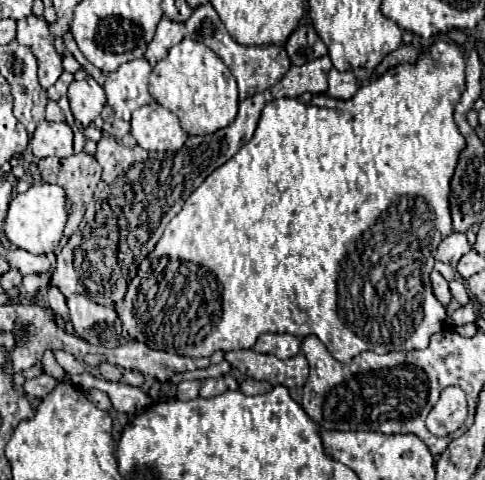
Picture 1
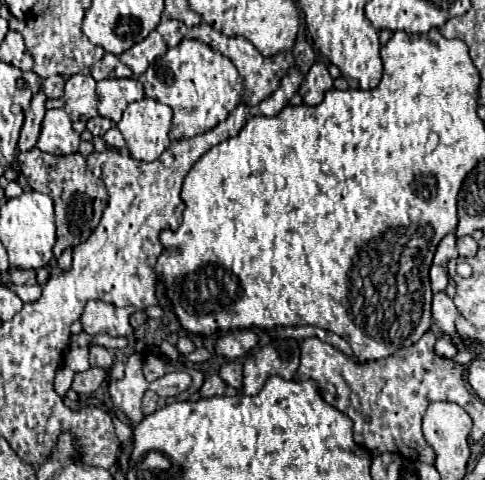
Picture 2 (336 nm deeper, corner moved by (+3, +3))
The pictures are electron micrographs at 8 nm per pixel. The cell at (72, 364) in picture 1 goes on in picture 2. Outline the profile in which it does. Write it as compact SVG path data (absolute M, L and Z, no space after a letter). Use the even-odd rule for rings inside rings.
M132 354L126 362L126 376L122 380L110 380L110 396L114 404L134 424L138 424L144 418L140 402L146 388L148 388L148 382L144 380L144 374L142 374L142 356Z

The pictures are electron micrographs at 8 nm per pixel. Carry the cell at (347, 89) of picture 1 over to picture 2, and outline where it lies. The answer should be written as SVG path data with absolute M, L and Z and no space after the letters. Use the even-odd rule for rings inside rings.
M316 62L310 72L304 76L302 84L300 84L300 96L304 100L304 104L308 106L316 106L322 102L324 94L332 88L332 76L326 70L326 64Z

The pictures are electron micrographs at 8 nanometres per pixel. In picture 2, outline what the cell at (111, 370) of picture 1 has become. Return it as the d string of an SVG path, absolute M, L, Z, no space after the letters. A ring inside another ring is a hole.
M90 346L90 366L98 366L104 370L110 370L114 364L114 356L108 348L104 346Z

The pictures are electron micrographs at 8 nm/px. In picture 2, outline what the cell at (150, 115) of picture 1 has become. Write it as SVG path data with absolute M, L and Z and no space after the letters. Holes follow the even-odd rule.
M142 98L124 110L116 128L122 132L132 158L154 162L170 146L170 122L170 106L152 98Z

